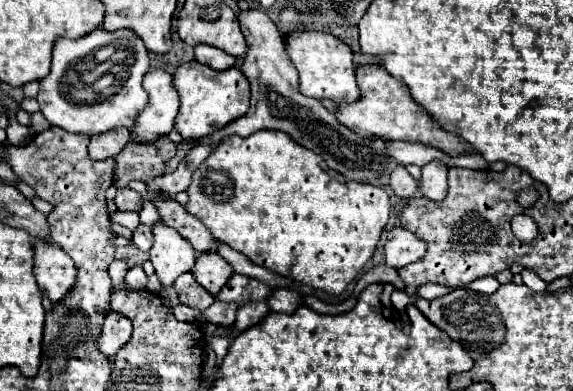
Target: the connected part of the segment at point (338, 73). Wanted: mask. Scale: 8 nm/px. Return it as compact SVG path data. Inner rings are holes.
M296 30L290 32L286 38L286 52L290 60L294 62L298 74L300 74L300 92L304 96L316 98L316 100L332 100L332 102L356 102L360 98L360 90L354 78L354 62L352 62L352 50L336 36L318 32L318 30Z

